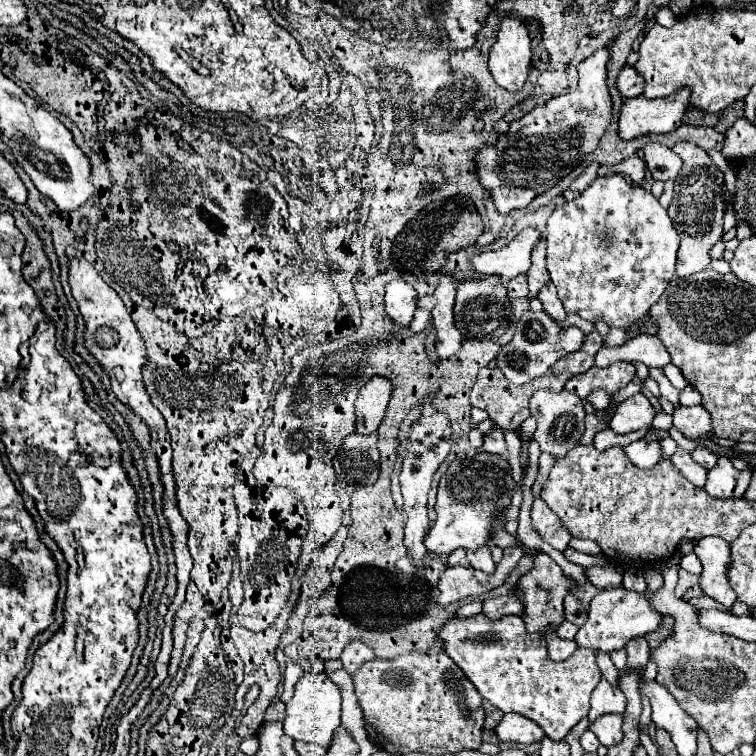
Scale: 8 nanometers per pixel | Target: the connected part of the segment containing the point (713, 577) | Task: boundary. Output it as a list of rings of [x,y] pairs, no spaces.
[[[704,537],[696,541],[694,553],[702,563],[702,591],[728,609],[736,601],[736,593],[726,579],[726,567],[730,563],[730,545],[724,543],[724,539],[720,537]]]

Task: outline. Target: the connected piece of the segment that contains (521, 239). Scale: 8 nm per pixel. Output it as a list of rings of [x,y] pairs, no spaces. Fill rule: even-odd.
[[[534,227],[518,233],[506,247],[498,251],[484,251],[472,259],[472,265],[482,275],[500,275],[512,279],[530,269],[530,253],[542,233]]]

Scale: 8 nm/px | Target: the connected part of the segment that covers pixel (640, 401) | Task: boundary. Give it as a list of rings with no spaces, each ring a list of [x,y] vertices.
[[[636,393],[616,407],[608,427],[618,435],[626,435],[630,431],[638,431],[646,425],[652,425],[652,417],[654,417],[654,407],[642,393]]]

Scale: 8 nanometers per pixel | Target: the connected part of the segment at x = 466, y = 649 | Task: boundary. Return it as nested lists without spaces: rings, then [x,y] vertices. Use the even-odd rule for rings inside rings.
[[[484,615],[450,619],[438,635],[446,641],[444,651],[486,701],[504,713],[520,713],[536,721],[550,739],[564,739],[566,733],[588,715],[590,693],[602,679],[592,649],[576,649],[566,661],[554,663],[546,655],[544,639],[538,633],[528,635],[524,621],[518,615],[508,615],[498,621],[490,621]],[[482,625],[492,625],[488,635],[478,633],[482,631]]]

